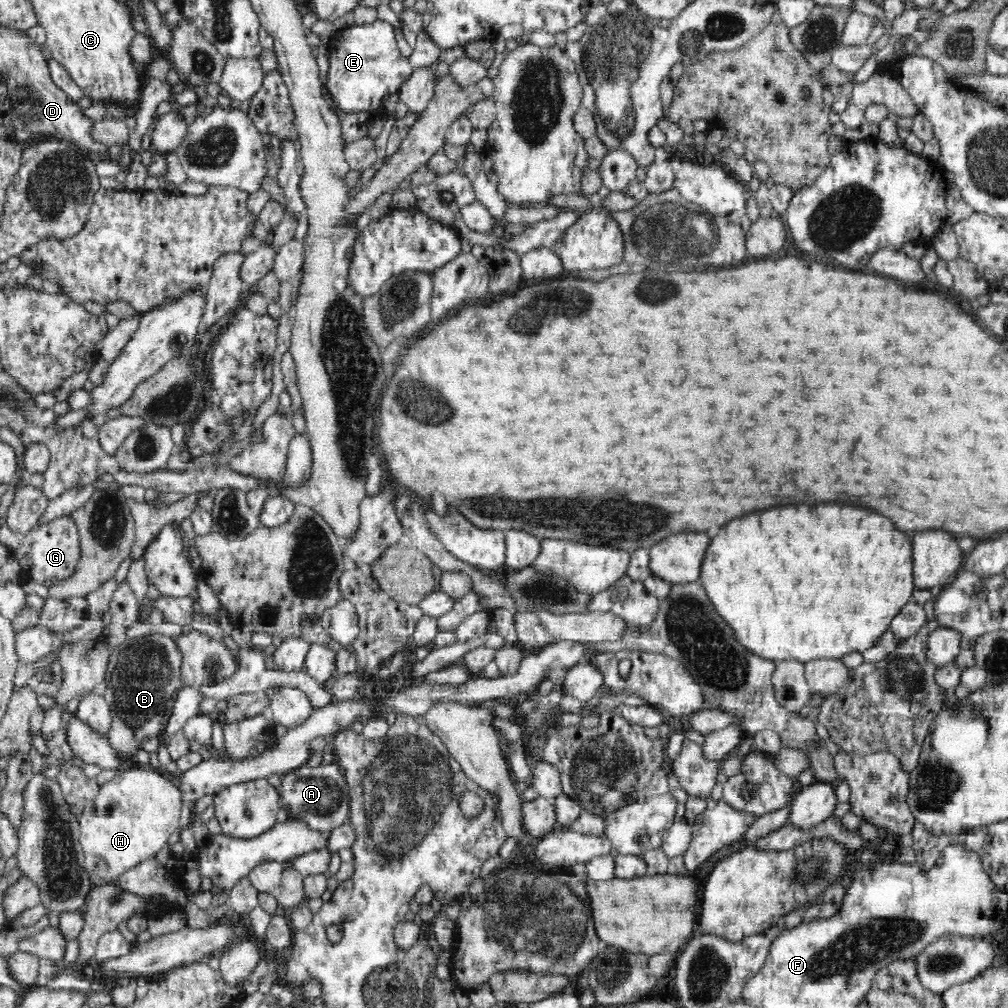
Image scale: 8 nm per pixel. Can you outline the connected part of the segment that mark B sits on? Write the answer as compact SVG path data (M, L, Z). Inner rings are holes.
M155 634L148 640L130 638L124 640L120 646L113 648L110 662L105 674L106 690L104 697L110 705L110 728L106 733L108 742L116 749L116 755L125 767L134 764L135 756L142 750L142 742L146 738L160 737L164 734L164 725L173 707L175 695L186 684L181 678L181 666L183 661L182 651L178 648L175 638Z

